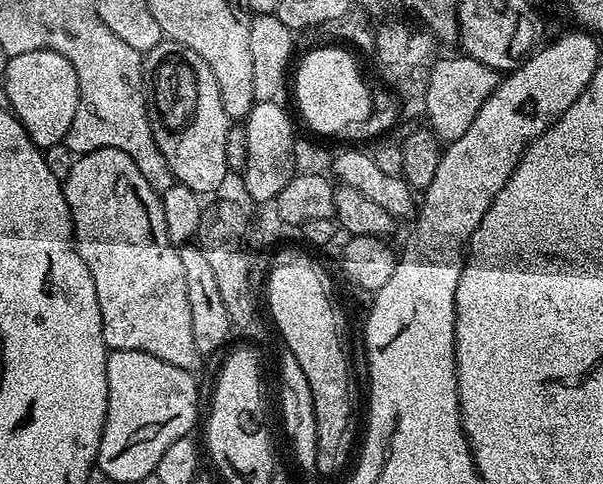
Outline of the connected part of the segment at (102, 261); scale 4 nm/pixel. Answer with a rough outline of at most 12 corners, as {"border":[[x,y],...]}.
{"border":[[118,149],[63,176],[109,351],[199,372],[160,195]]}

